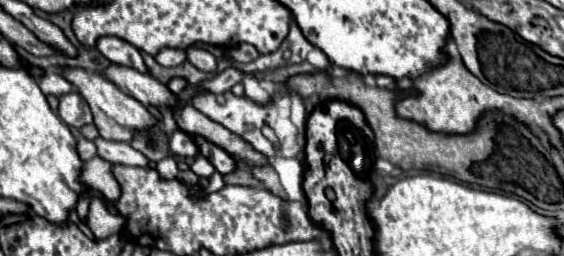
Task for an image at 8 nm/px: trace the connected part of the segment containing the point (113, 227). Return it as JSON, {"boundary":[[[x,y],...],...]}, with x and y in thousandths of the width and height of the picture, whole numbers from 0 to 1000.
{"boundary":[[[165,777],[161,809],[158,809],[158,848],[154,848],[154,879],[161,895],[161,910],[168,918],[168,934],[190,934],[197,918],[207,918],[218,902],[222,887],[222,855],[215,840],[200,840],[183,777]]]}

